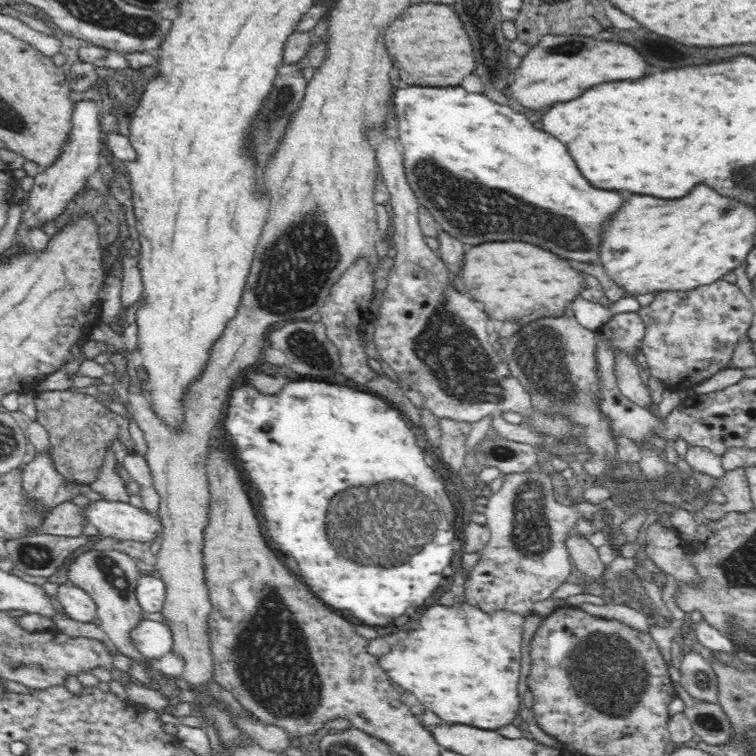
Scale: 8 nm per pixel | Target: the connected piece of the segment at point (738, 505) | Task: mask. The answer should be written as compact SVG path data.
M744 467L725 471L720 478L694 469L691 470L691 476L696 479L696 484L701 489L722 489L724 495L728 497L728 504L724 504L724 508L720 508L720 510L726 510L727 514L730 514L730 512L752 511L754 509Z

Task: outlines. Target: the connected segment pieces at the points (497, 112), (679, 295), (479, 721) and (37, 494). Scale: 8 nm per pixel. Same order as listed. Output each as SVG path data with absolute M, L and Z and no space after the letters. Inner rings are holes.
M410 86L404 90L398 90L394 96L393 110L396 110L398 138L400 144L404 148L404 168L408 170L408 183L418 194L417 200L420 205L425 206L435 218L440 228L444 229L458 240L466 242L466 244L482 244L482 242L508 242L508 240L518 240L518 242L530 242L534 246L542 246L562 258L570 258L570 260L580 260L580 262L598 263L600 238L598 238L598 228L602 224L602 220L606 220L608 214L616 212L622 206L622 196L620 192L614 190L598 190L594 186L590 186L590 182L586 182L586 178L582 178L582 172L578 170L574 158L570 158L570 152L566 150L566 146L562 142L558 142L558 138L550 138L550 134L546 134L544 130L540 130L538 126L532 124L524 114L518 112L518 108L514 108L511 104L496 104L488 98L484 98L482 94L470 94L460 86L452 86L452 88L420 88L420 86ZM478 192L486 192L486 200L482 196L478 196Z
M724 279L690 292L658 292L650 306L640 310L645 336L640 350L649 365L649 373L670 390L692 388L718 372L730 368L734 351L753 320L750 301L737 284Z
M456 604L454 608L434 606L428 608L420 620L420 630L414 630L400 640L400 652L404 656L382 656L380 664L388 676L410 690L426 708L436 712L446 722L470 724L482 730L495 730L512 722L520 704L520 646L525 619L512 611L496 611L491 614L470 604Z
M52 450L36 452L31 461L22 464L22 488L26 489L26 496L46 509L52 510L56 505L72 502L76 496L85 496L76 482L66 479L54 463Z

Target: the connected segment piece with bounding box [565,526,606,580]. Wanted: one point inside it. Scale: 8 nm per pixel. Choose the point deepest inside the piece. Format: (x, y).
(584, 556)

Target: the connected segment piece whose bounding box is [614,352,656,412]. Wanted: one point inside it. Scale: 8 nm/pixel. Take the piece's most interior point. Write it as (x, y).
(627, 371)

